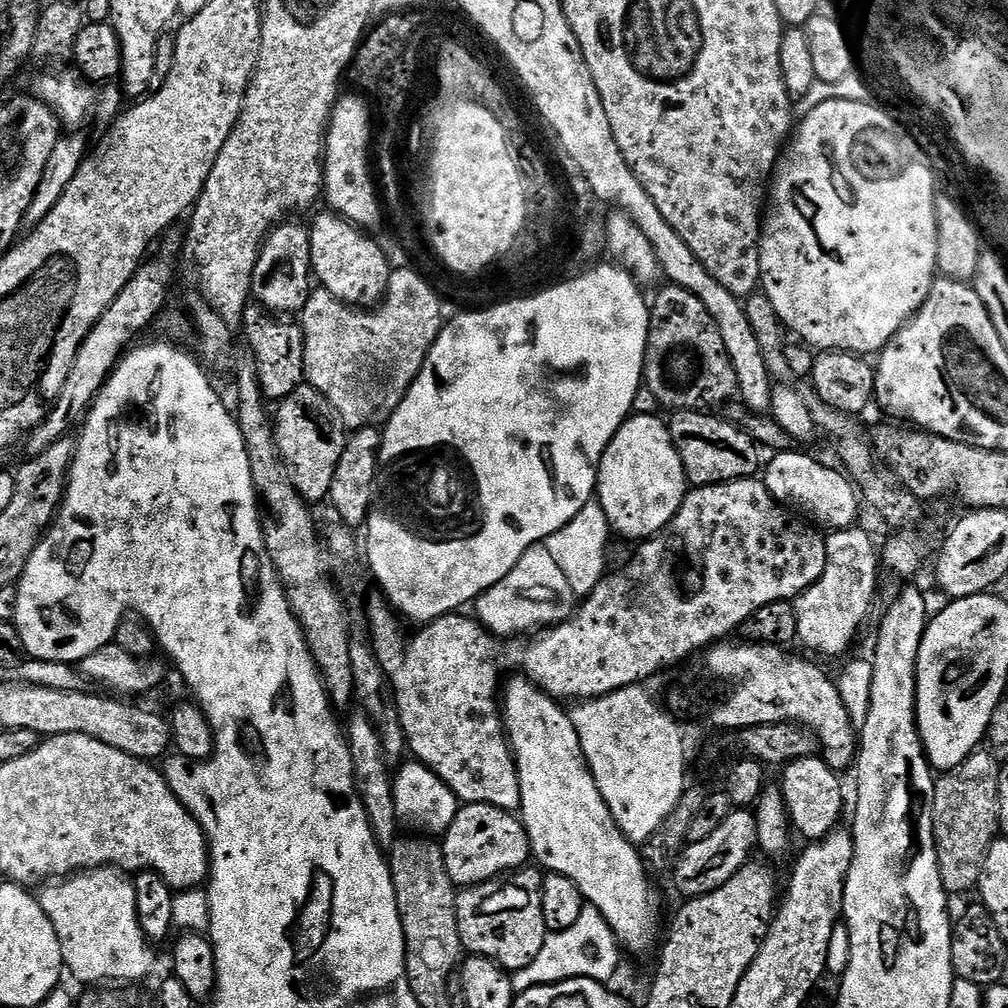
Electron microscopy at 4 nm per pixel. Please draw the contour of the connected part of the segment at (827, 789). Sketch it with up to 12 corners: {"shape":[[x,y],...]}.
{"shape":[[819,755],[783,765],[782,799],[805,841],[837,827],[840,780]]}

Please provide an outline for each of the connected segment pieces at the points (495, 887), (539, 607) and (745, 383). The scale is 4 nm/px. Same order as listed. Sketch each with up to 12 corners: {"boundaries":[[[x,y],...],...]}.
{"boundaries":[[[495,878],[456,898],[461,945],[515,973],[546,937],[542,896]],[[545,545],[476,597],[491,635],[567,620],[578,599]],[[741,299],[710,300],[711,323],[751,413],[767,413],[773,385]]]}

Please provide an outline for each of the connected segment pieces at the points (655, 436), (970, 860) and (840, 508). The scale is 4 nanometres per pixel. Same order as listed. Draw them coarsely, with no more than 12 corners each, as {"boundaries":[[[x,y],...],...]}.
{"boundaries":[[[665,421],[611,433],[594,496],[608,527],[655,536],[686,491]],[[969,755],[931,799],[944,891],[973,891],[998,836],[998,764]],[[777,451],[762,482],[783,507],[851,529],[858,492],[806,454]]]}

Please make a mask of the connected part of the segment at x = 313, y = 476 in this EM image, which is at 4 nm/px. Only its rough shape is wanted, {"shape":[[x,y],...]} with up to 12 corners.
{"shape":[[316,389],[274,412],[276,453],[305,502],[329,495],[342,449]]}

